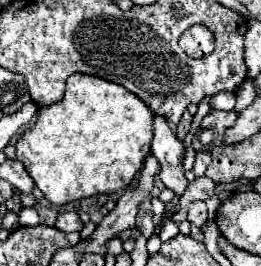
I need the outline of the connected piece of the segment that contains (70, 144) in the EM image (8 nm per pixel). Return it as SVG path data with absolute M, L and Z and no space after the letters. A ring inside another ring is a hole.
M72 74L64 98L38 110L38 120L16 142L16 158L52 204L126 188L150 154L154 114L128 90L96 76Z

